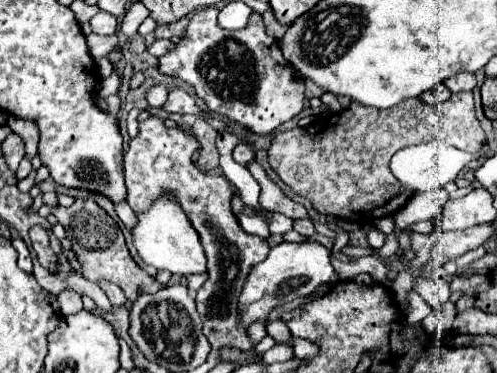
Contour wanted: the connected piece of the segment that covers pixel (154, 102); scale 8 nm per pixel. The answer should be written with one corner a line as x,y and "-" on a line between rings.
153,86
147,92
147,102
151,108
161,108
161,104
165,104
167,100
167,88
165,86

